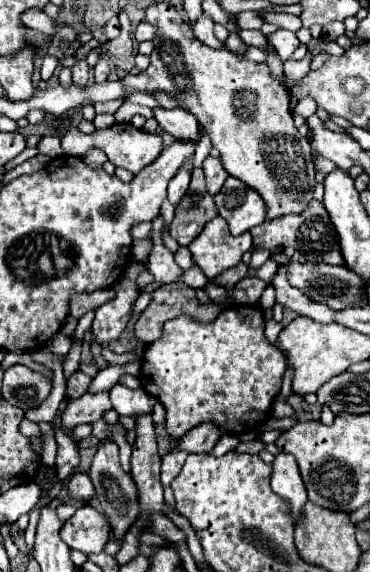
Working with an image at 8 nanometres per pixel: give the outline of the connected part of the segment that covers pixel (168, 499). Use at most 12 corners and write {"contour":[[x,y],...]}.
{"contour":[[188,453],[161,456],[160,480],[164,501],[176,508],[171,483],[180,473]]}

